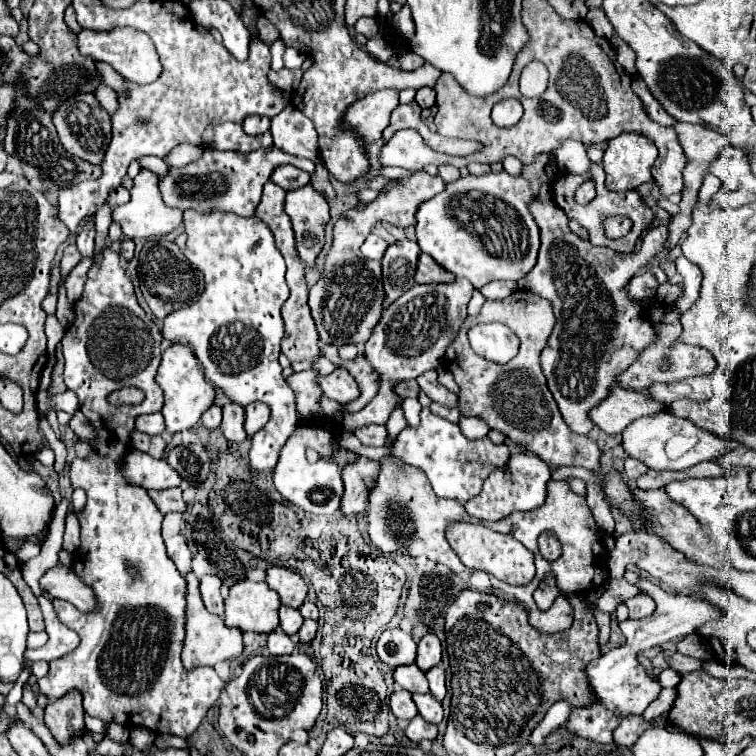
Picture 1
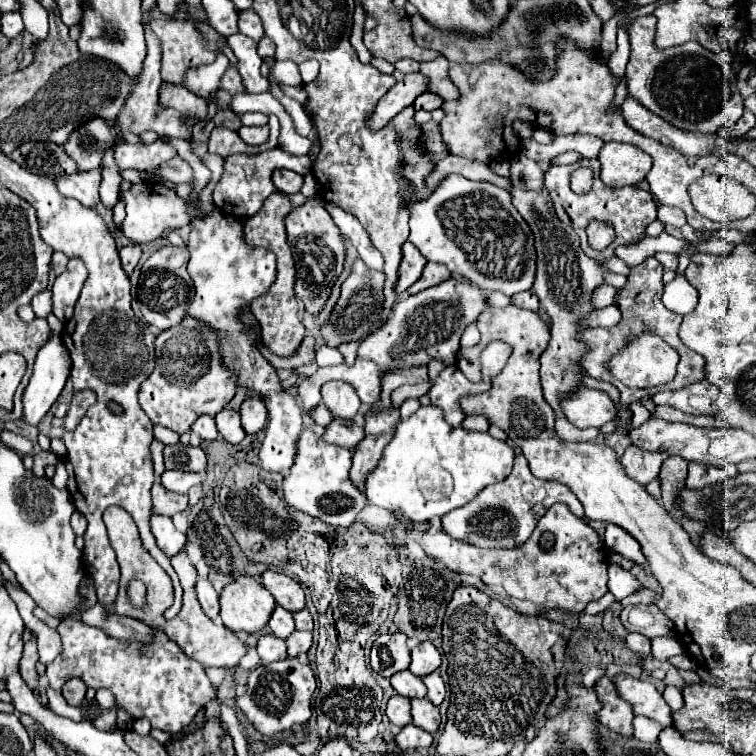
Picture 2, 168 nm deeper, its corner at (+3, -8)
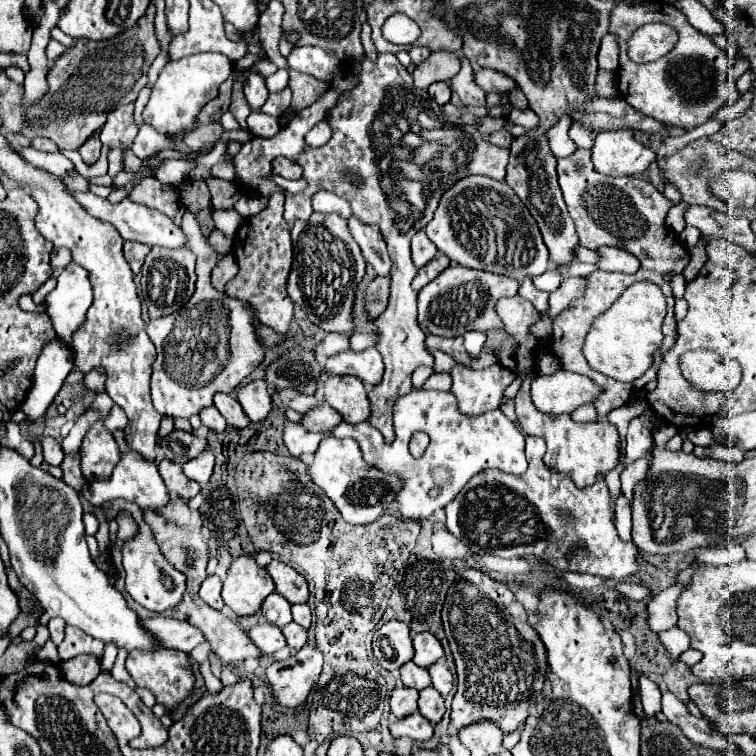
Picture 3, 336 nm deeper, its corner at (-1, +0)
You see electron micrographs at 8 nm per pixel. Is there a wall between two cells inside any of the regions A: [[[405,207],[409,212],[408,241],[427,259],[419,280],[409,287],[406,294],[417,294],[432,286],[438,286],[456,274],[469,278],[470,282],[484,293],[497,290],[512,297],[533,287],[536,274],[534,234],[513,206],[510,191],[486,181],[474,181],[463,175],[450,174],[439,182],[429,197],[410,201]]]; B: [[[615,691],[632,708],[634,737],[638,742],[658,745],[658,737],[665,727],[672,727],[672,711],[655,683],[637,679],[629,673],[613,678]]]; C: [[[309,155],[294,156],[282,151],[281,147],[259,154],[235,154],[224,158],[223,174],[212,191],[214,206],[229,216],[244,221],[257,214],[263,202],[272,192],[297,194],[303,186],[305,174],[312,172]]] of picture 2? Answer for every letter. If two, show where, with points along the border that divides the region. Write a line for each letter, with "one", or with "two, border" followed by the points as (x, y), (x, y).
A: two, border (427, 262), (442, 263), (452, 275)
B: two, border (634, 715), (642, 714), (650, 717), (663, 727)
C: two, border (302, 175), (288, 168), (275, 169), (271, 173), (271, 181), (276, 190)

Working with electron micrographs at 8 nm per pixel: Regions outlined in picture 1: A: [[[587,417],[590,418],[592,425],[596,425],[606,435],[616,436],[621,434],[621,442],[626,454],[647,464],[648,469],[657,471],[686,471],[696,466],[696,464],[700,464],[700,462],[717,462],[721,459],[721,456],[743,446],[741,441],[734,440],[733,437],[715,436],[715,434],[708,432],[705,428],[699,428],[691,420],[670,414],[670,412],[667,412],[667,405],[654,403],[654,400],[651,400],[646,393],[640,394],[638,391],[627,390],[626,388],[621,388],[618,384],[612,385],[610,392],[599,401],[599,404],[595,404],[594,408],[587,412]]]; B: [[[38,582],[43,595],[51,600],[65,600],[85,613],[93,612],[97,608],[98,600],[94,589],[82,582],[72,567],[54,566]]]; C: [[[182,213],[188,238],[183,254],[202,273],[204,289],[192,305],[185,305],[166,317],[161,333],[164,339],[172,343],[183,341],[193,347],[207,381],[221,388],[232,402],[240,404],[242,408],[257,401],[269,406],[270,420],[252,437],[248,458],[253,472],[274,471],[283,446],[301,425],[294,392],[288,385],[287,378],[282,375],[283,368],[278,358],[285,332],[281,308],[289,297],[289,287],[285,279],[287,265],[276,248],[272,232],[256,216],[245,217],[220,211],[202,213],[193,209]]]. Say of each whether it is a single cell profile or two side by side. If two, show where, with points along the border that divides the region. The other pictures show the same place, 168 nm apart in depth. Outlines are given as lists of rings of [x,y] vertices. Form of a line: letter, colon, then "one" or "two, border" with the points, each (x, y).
A: two, border (666, 410), (661, 409), (634, 419), (621, 434)
B: one
C: one

